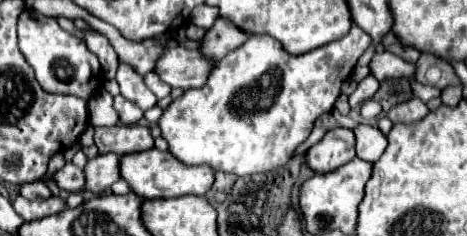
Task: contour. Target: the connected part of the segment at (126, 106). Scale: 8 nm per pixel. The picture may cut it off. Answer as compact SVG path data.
M116 95L116 97L114 97L114 107L116 107L116 111L118 111L118 115L120 115L120 121L122 121L124 125L134 125L134 123L138 123L138 121L142 119L140 107L134 105L132 101L124 99L122 95Z

